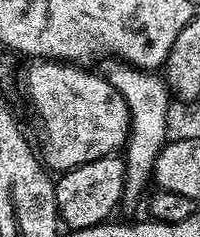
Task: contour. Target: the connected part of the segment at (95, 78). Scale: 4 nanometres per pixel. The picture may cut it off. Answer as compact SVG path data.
M37 59L28 64L23 87L43 126L41 162L48 172L72 171L89 161L114 155L126 144L131 134L131 118L125 97L102 74L90 75L86 66L58 59Z

